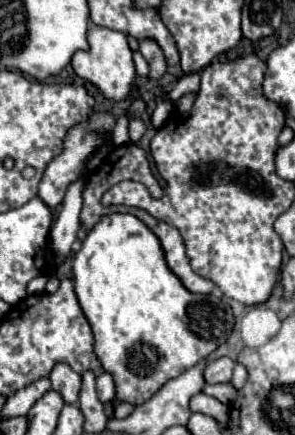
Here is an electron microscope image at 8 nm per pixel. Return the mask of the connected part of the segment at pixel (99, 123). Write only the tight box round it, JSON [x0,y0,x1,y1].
[39,112,115,208]

